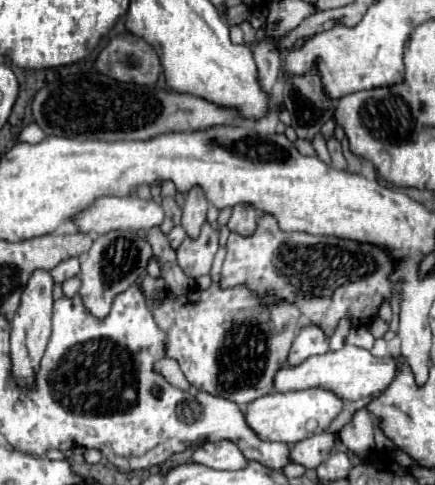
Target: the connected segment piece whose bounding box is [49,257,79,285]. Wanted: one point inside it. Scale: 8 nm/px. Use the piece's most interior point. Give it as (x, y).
(70, 268)

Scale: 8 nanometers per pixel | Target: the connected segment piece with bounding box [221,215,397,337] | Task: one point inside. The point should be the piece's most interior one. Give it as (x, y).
(298, 267)

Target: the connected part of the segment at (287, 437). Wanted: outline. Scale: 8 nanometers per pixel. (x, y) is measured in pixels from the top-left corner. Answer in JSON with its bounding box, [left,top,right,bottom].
[245,389,343,443]

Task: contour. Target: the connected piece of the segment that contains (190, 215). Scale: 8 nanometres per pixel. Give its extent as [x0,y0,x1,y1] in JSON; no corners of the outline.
[181,187,209,237]

